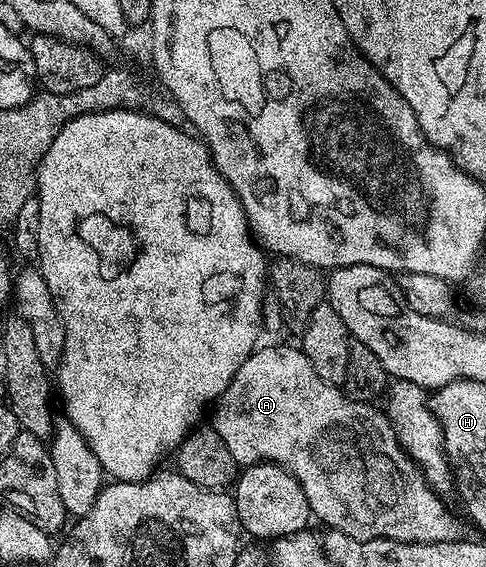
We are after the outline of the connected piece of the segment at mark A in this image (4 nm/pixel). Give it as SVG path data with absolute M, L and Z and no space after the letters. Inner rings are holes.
M256 347L248 360L241 366L241 370L237 370L233 382L229 382L225 394L219 396L213 408L213 413L215 412L214 430L217 434L221 434L225 446L229 446L229 454L233 454L236 465L250 466L264 462L280 464L293 474L293 478L297 478L301 490L305 490L305 498L311 507L312 517L316 521L320 520L321 523L328 524L326 526L328 529L349 534L349 538L357 538L358 540L400 540L410 544L436 544L446 540L460 539L461 532L459 532L459 524L455 521L454 514L443 505L443 500L439 497L442 495L424 480L422 472L415 467L414 460L400 446L399 440L395 437L395 427L391 425L391 419L388 418L382 407L374 408L376 405L366 400L353 400L345 394L342 387L325 382L317 374L317 370L313 370L313 362L309 362L309 358L303 352L302 347L263 347Z

